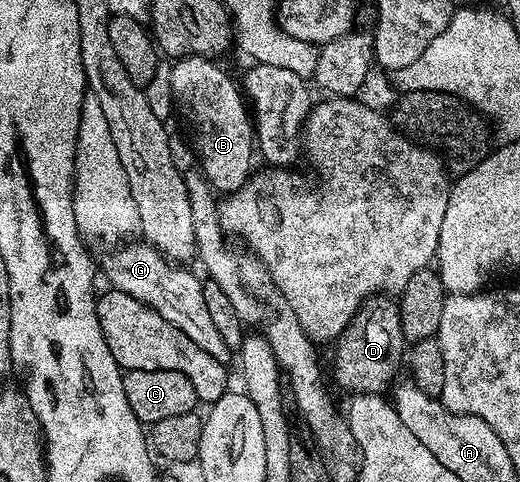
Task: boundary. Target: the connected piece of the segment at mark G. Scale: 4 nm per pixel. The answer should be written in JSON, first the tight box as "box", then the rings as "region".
{"box":[106,240,232,363],"region":[[[145,240],[131,241],[129,244],[122,244],[114,251],[106,262],[106,278],[113,289],[124,292],[136,300],[143,302],[148,308],[160,312],[168,324],[180,328],[184,336],[196,344],[196,348],[204,348],[208,356],[216,360],[229,363],[232,358],[232,351],[228,344],[224,344],[219,330],[216,328],[212,316],[208,313],[208,307],[204,304],[203,279],[197,278],[192,271],[186,270],[185,265],[167,260],[154,246]]]}

